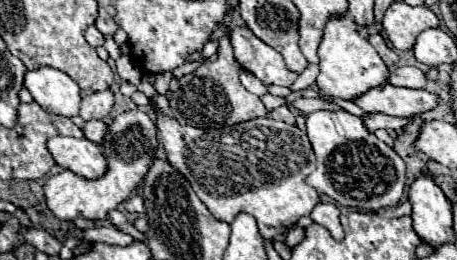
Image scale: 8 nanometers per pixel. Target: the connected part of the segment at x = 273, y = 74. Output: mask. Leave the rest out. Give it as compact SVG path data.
M231 28L231 46L237 62L251 74L255 74L265 86L291 86L297 78L295 72L287 70L285 60L277 50L261 42L249 28Z

